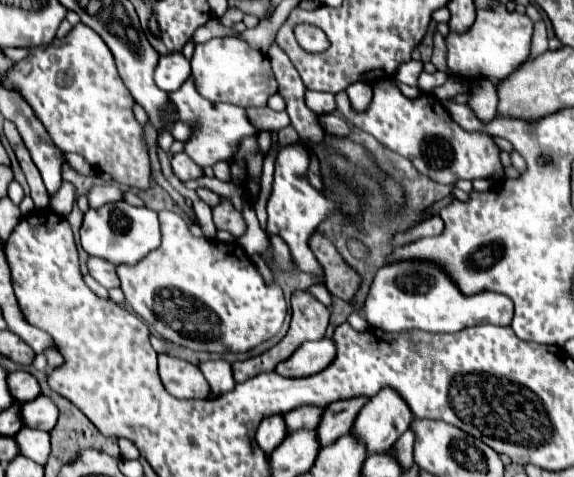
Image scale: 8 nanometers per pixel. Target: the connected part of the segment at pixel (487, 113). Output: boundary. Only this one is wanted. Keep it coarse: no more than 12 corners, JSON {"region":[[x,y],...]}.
{"region":[[490,79],[472,83],[468,107],[482,123],[494,119],[498,105]]}

